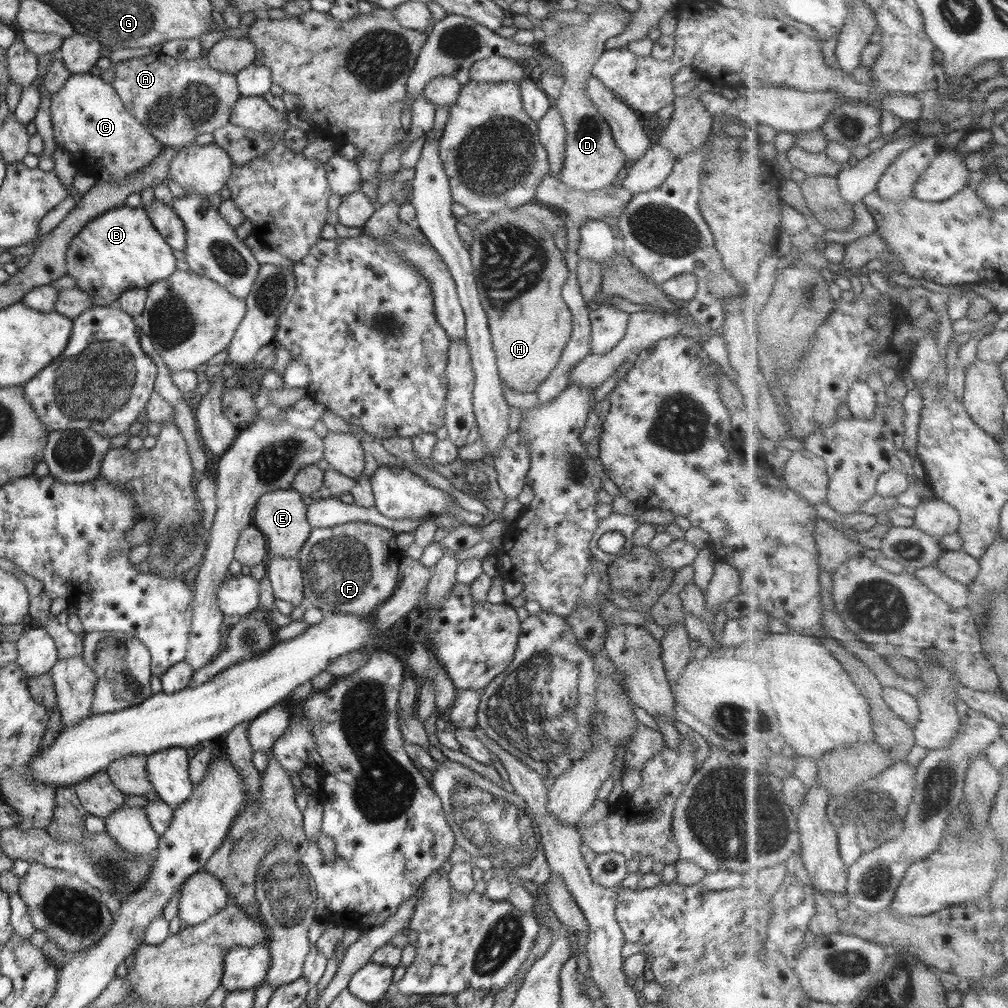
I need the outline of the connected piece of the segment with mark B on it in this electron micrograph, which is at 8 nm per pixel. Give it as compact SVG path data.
M121 205L100 213L96 218L87 221L84 228L76 233L66 251L66 272L76 280L76 287L90 295L96 307L114 305L118 297L127 290L147 288L152 283L168 278L176 270L176 257L172 247L164 236L154 228L142 206L128 207Z

